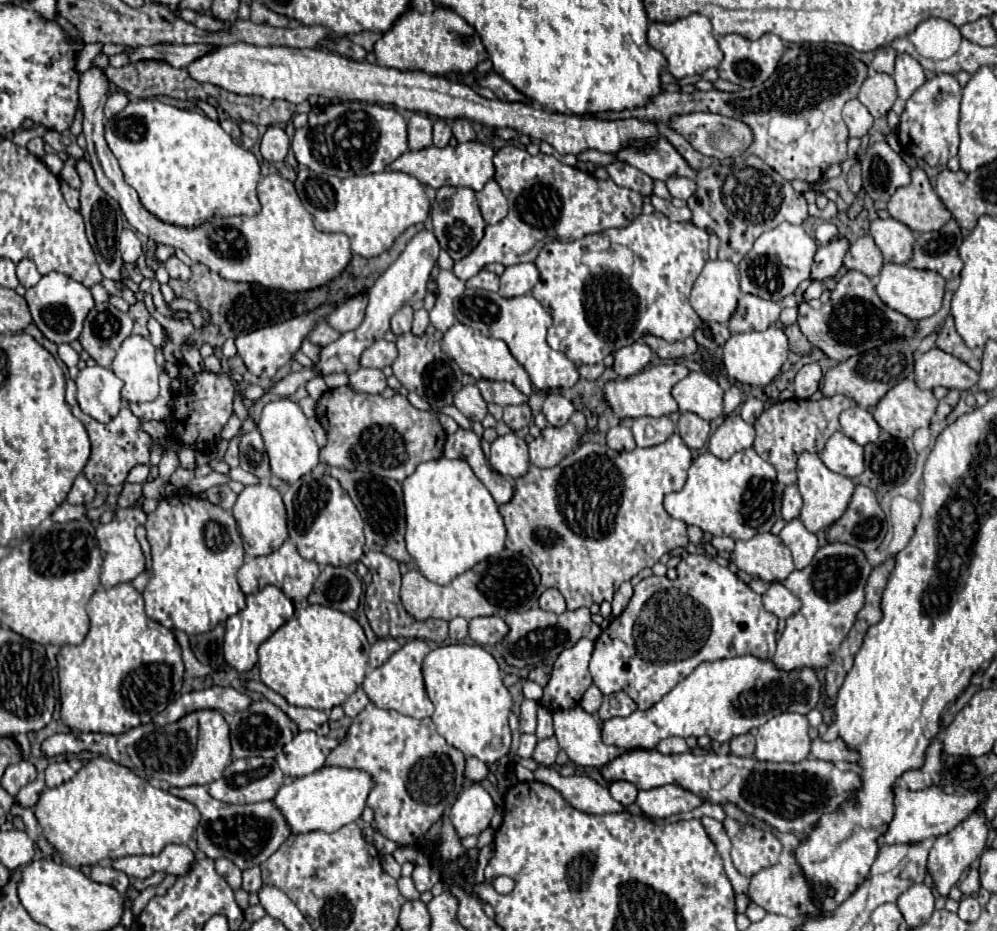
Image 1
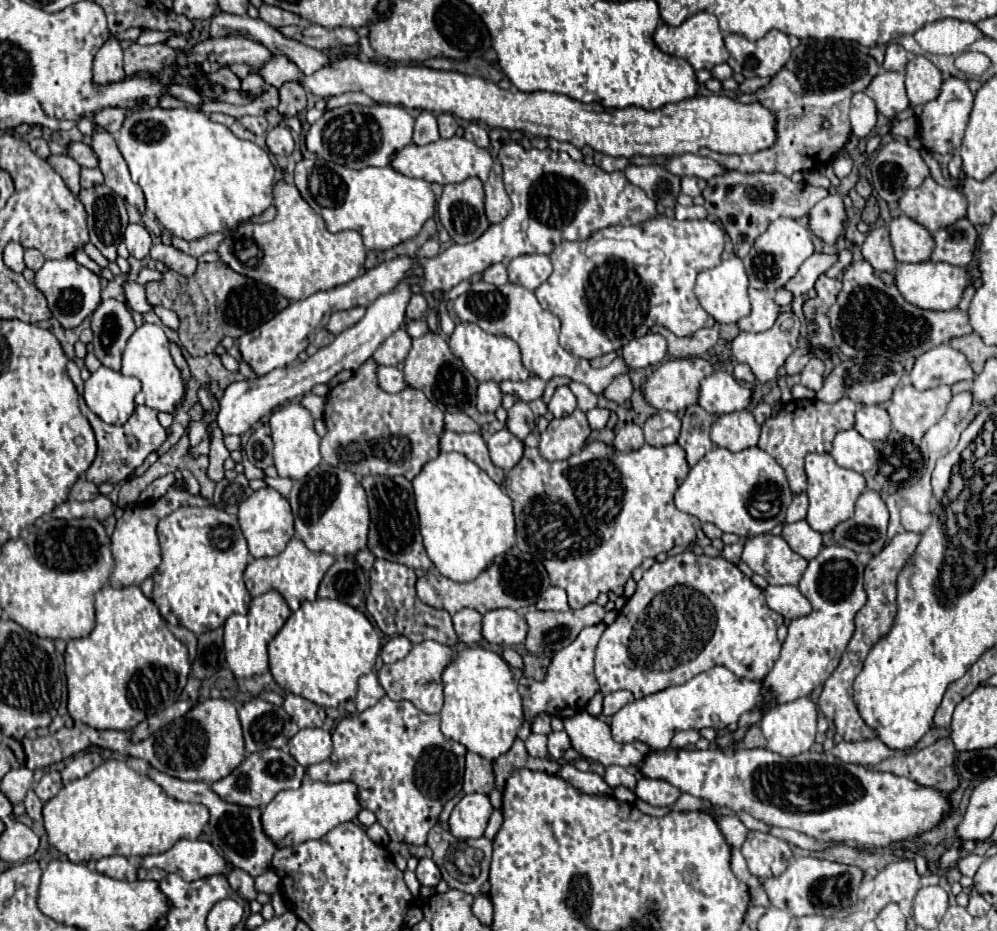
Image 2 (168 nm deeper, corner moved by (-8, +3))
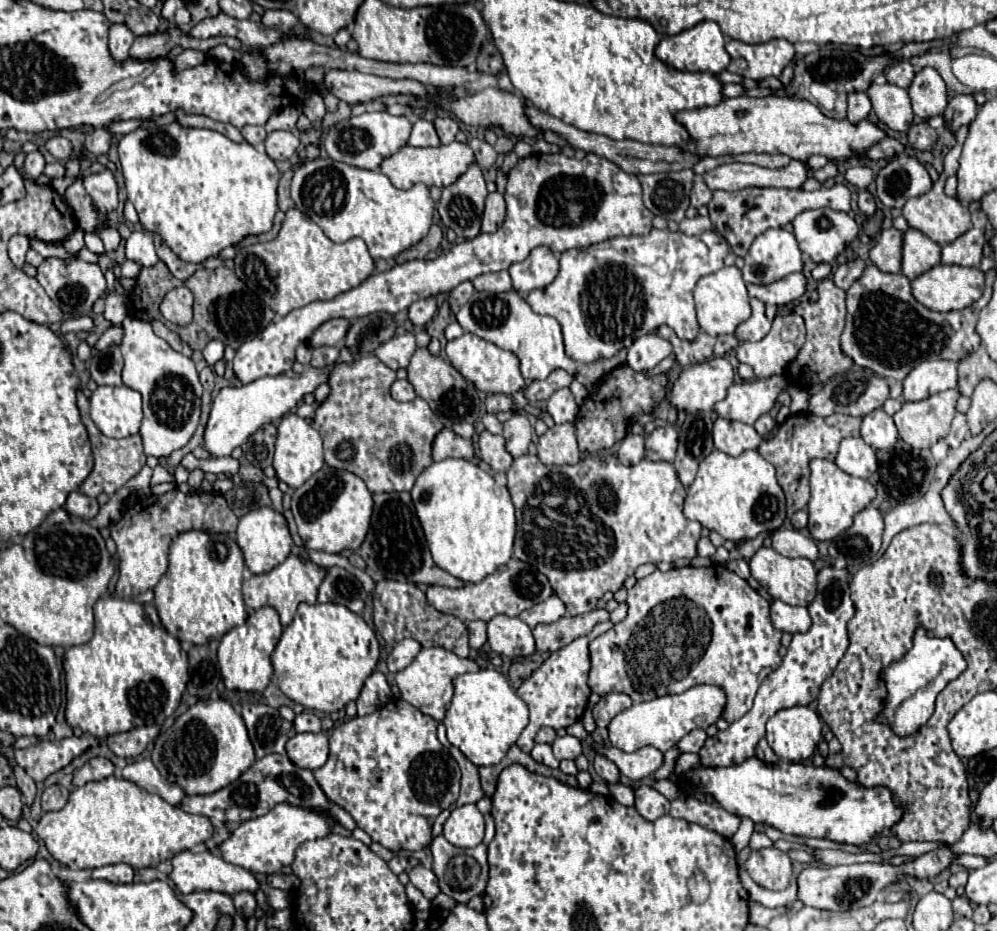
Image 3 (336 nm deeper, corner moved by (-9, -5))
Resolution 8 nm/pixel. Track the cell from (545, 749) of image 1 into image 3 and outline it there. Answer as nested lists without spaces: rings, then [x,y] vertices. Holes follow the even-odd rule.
[[[565,735],[565,737],[557,737],[553,743],[553,753],[555,757],[561,759],[575,759],[581,755],[581,741],[573,735]]]

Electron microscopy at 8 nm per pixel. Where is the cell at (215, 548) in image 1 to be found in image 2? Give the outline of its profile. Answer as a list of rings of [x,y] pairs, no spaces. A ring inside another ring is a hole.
[[[214,505],[208,507],[180,507],[168,517],[158,521],[158,539],[162,547],[162,563],[154,573],[154,591],[152,601],[158,607],[160,615],[172,625],[182,625],[192,633],[200,635],[210,629],[218,629],[224,621],[234,613],[248,613],[250,607],[250,593],[244,587],[244,569],[248,563],[248,545],[242,535],[238,517],[216,509]]]

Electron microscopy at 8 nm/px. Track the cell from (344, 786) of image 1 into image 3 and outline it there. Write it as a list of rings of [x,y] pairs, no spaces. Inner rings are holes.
[[[277,805],[267,815],[243,821],[235,831],[231,831],[229,839],[219,845],[219,853],[227,863],[245,867],[255,873],[271,875],[279,873],[283,867],[291,865],[295,859],[295,849],[309,839],[321,839],[329,833],[333,819],[327,817],[319,809],[303,809],[293,805]]]

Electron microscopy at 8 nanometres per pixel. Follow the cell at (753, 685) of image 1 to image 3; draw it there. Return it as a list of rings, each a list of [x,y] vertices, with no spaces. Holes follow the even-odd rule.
[[[697,685],[681,695],[665,695],[653,701],[631,705],[629,709],[617,713],[609,723],[609,741],[613,747],[633,753],[645,745],[653,745],[659,751],[667,751],[675,747],[681,737],[685,737],[693,729],[707,729],[717,723],[725,709],[725,693],[715,685]]]

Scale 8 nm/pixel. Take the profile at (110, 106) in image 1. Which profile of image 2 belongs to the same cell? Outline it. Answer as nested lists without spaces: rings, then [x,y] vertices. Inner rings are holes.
[[[108,107],[108,109],[102,109],[102,111],[96,113],[94,123],[102,125],[110,133],[118,133],[124,117],[126,117],[126,109],[124,107]]]

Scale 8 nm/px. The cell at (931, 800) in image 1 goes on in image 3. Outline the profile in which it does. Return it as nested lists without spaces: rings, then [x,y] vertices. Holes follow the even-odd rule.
[[[751,757],[741,765],[733,765],[733,767],[691,769],[685,773],[685,779],[689,785],[701,783],[701,789],[713,795],[713,799],[729,813],[735,813],[739,817],[749,817],[753,823],[771,825],[785,835],[795,835],[805,839],[823,837],[837,843],[863,845],[863,843],[869,843],[875,833],[891,829],[903,815],[903,809],[893,803],[891,791],[887,787],[865,789],[859,783],[849,783],[837,769],[829,769],[829,767],[813,767],[813,765],[789,763],[789,761],[777,761],[769,765],[757,757]]]

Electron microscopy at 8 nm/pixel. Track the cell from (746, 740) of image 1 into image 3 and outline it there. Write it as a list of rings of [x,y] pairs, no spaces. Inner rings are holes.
[[[761,739],[757,745],[757,759],[765,761],[765,763],[777,763],[779,761],[779,757],[773,753],[773,749],[767,745],[765,739]]]

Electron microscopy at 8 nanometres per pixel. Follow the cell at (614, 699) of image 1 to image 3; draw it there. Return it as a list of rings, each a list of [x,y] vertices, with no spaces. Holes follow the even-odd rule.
[[[607,693],[599,699],[599,703],[593,707],[593,719],[597,727],[607,727],[609,721],[621,713],[623,709],[631,707],[631,697],[625,693]]]

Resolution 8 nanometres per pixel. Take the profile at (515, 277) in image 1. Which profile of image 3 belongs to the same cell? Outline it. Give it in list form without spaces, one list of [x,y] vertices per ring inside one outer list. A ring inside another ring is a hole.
[[[539,245],[537,249],[531,249],[529,257],[521,263],[513,263],[509,267],[509,275],[513,279],[513,289],[525,297],[533,289],[543,289],[549,285],[559,271],[559,259],[549,249]]]

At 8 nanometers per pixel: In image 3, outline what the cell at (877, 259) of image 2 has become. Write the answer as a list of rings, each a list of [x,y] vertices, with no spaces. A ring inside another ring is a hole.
[[[891,227],[881,233],[869,257],[881,271],[899,273],[901,271],[901,249],[903,249],[903,231]]]

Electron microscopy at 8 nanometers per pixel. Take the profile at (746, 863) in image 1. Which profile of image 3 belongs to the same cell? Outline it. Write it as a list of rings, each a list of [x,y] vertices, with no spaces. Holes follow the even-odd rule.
[[[775,847],[751,851],[749,859],[743,863],[749,877],[763,889],[783,891],[791,881],[791,859],[785,851]]]

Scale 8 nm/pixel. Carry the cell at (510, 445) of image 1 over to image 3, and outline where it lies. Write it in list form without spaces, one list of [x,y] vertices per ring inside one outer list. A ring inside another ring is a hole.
[[[489,431],[479,433],[479,457],[491,465],[493,471],[507,471],[513,457],[505,451],[503,435],[493,435]]]

